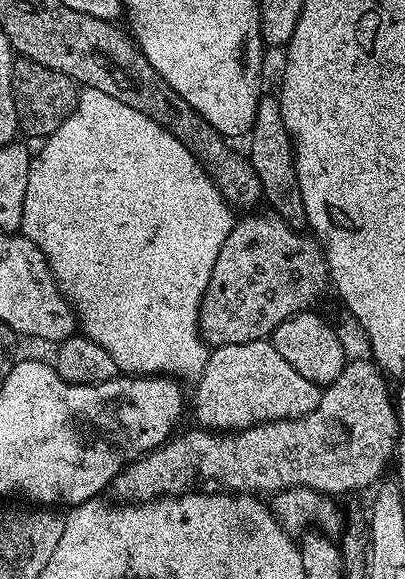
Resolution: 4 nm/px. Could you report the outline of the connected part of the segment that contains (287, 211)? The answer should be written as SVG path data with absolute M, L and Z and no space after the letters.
M262 96L255 115L255 123L247 137L248 141L249 163L259 175L264 200L266 202L269 200L269 205L273 208L270 210L280 217L283 223L287 223L287 227L298 231L304 230L308 226L309 220L307 219L307 211L303 207L303 195L299 191L297 168L293 162L295 152L293 138L283 123L281 102L276 96Z

